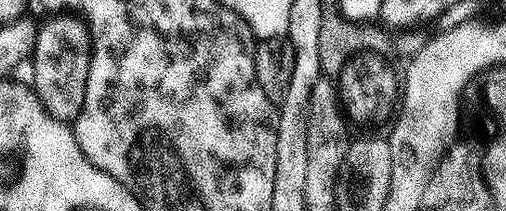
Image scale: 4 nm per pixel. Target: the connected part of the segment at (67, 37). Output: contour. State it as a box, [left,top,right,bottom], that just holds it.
[30,16,92,124]

